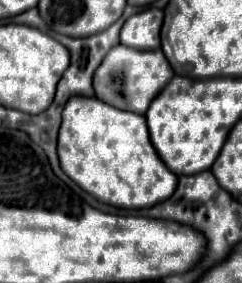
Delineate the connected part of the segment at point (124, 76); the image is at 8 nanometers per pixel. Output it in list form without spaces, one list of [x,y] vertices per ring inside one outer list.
[[[119,43],[105,55],[103,63],[97,67],[97,73],[93,77],[93,89],[95,89],[95,97],[105,101],[107,105],[145,115],[145,109],[149,109],[153,97],[157,97],[157,93],[165,89],[165,85],[173,79],[173,75],[175,75],[173,67],[169,65],[161,49],[139,51]]]

